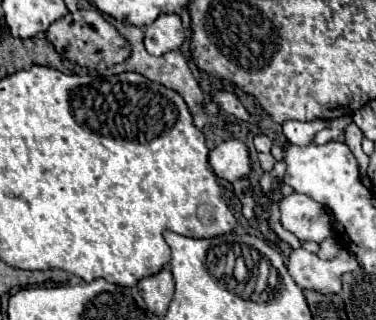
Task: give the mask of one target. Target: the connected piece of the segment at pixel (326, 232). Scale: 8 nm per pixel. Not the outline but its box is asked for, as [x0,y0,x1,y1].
[280,194,332,242]

